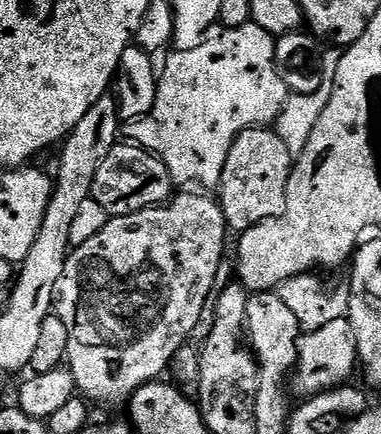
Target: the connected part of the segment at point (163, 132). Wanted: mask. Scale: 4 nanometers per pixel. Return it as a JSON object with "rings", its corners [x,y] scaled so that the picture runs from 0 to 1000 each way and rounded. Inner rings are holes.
{"rings":[[[667,53],[622,67],[562,62],[538,78],[522,108],[501,108],[501,118],[470,113],[444,124],[433,152],[425,147],[417,159],[407,247],[365,276],[336,281],[336,323],[407,355],[467,429],[577,429],[596,357],[622,313],[677,293],[714,290],[761,224],[764,207],[748,196],[722,145],[722,85]]]}

